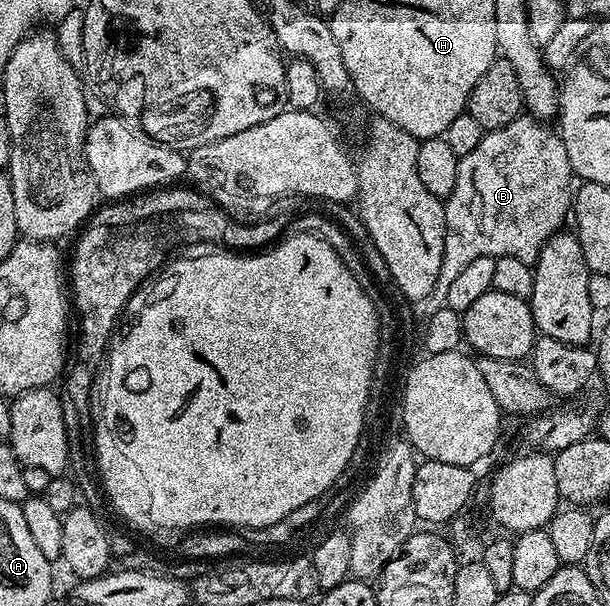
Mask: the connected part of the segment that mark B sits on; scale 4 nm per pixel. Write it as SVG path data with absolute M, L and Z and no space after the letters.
M520 114L513 120L507 121L505 126L493 128L484 131L481 142L477 142L477 146L470 154L459 157L459 165L457 166L457 186L453 186L450 196L445 200L445 250L441 258L441 274L437 274L437 286L433 286L433 290L423 300L414 301L413 308L420 318L426 318L437 314L437 310L447 307L447 295L449 294L449 285L457 279L457 274L461 274L461 270L465 270L465 266L469 266L469 262L473 262L473 258L481 258L482 256L508 256L509 258L521 258L521 262L534 265L535 259L541 254L541 250L545 246L545 242L549 242L549 238L553 238L564 227L563 224L568 223L569 217L573 212L573 173L569 166L569 154L565 154L565 146L563 139L559 136L558 131L554 127L548 126L544 121L535 119L530 114Z

